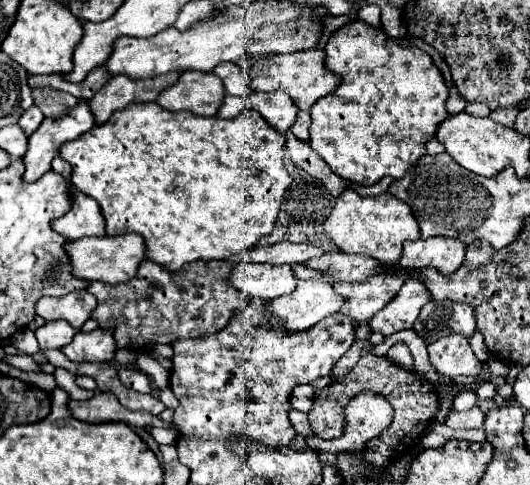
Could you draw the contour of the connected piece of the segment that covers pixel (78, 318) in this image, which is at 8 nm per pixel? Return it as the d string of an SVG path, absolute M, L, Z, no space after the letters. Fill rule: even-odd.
M76 290L62 298L40 298L36 304L36 314L42 316L46 322L50 320L66 320L76 330L90 318L96 306L96 298L88 290Z

